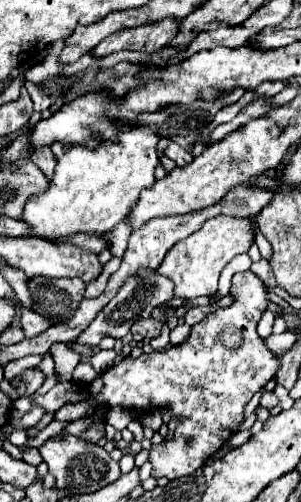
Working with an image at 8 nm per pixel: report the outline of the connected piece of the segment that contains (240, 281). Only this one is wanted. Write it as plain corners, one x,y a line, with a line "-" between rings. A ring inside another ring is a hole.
250,270
238,272
232,278
230,294
236,298
236,302
230,308
214,310
202,322
192,326
192,332
186,338
186,342
172,346
168,352
142,354
138,358
130,356
130,358
122,360
120,364
112,366
110,370
106,370
102,374
104,386
98,394
90,394
90,384
58,382
48,394
36,396
34,404
42,406
46,412
54,414
64,404
78,404
78,402
90,400
92,408
86,412
84,418
92,418
96,414
96,410
112,408
112,406
122,406
126,410
144,410
144,412
152,410
152,408
170,410
172,418
178,418
180,422
176,426
176,436
172,440
164,440
161,445
154,444
149,449
148,462
152,464
152,476
154,478
164,476
168,480
174,480
174,478
188,476
188,474
196,472
200,466
206,464
206,458
210,458
222,444
228,442
228,438
232,434
236,434
240,430
240,424
244,422
244,406
250,402
250,398
258,390
262,390
276,376
276,370
280,368
280,360
268,350
268,346
264,344
264,340
256,332
256,324
268,306
264,282
256,274
252,274
-
230,328
234,328
234,332
238,332
238,336
242,336
242,340
238,340
238,344
226,344
226,332
230,332

